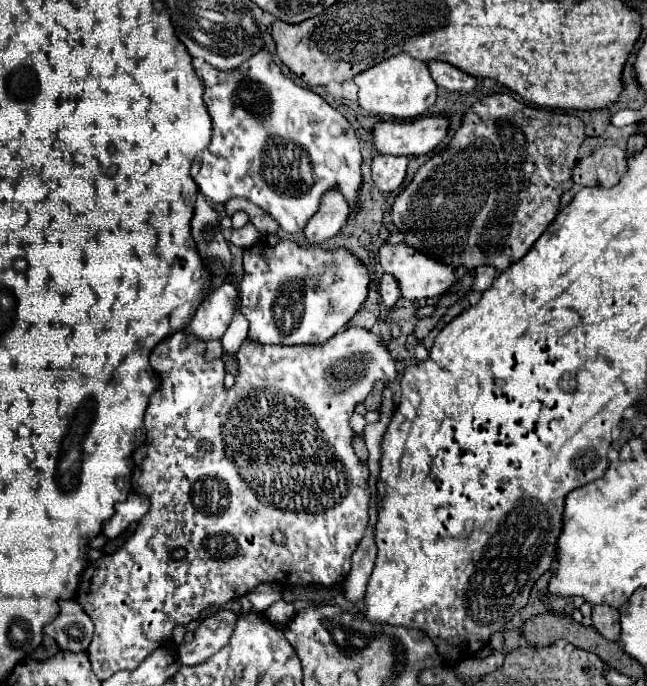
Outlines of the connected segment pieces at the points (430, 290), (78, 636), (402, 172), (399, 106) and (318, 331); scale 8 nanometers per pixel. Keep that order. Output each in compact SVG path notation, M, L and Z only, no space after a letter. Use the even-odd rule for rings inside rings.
M384 242L380 246L380 264L384 272L392 274L400 282L402 296L408 300L420 300L420 298L436 298L442 296L450 286L454 284L456 268L444 268L444 264L436 264L436 260L430 260L430 256L424 256L422 252L416 252L416 248L400 242L400 244L390 244Z
M60 600L60 614L46 624L44 634L54 638L60 650L84 652L94 636L94 624L76 600Z
M382 154L372 162L372 180L382 192L394 192L400 188L406 176L408 158Z
M396 54L368 68L360 76L356 76L354 82L360 88L358 104L376 116L384 116L392 120L414 120L422 116L436 102L436 82L428 72L428 64L408 54Z
M268 234L244 252L244 274L238 284L240 312L250 322L248 336L262 344L326 342L360 310L368 286L370 274L350 250L300 246Z

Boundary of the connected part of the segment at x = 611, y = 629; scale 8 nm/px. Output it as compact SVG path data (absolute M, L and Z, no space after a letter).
M594 606L592 608L592 624L604 638L618 640L618 636L620 636L620 614L616 608Z

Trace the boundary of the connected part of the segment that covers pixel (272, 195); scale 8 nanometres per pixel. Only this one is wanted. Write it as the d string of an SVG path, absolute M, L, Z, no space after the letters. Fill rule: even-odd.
M262 50L254 54L232 72L222 72L204 64L198 70L198 76L204 84L204 104L212 118L212 140L192 162L190 174L206 198L216 204L224 204L236 196L246 198L268 212L286 232L300 232L318 212L320 196L334 186L340 186L350 206L358 204L362 156L354 128L322 96L286 78L270 52Z

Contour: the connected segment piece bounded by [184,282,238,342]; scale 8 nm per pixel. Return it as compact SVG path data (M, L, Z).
M224 282L200 304L184 332L202 342L218 340L226 332L236 310L236 304L238 304L236 288Z

